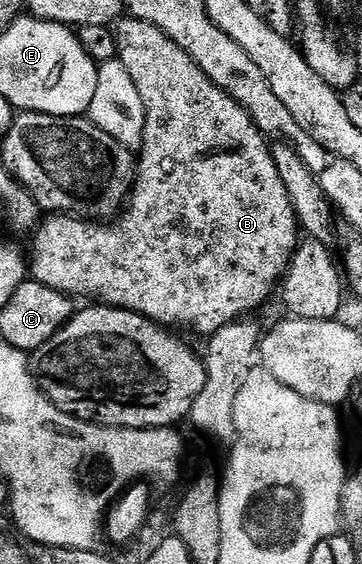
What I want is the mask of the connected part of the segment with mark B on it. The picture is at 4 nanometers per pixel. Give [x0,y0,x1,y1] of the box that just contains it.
[29,18,301,337]

